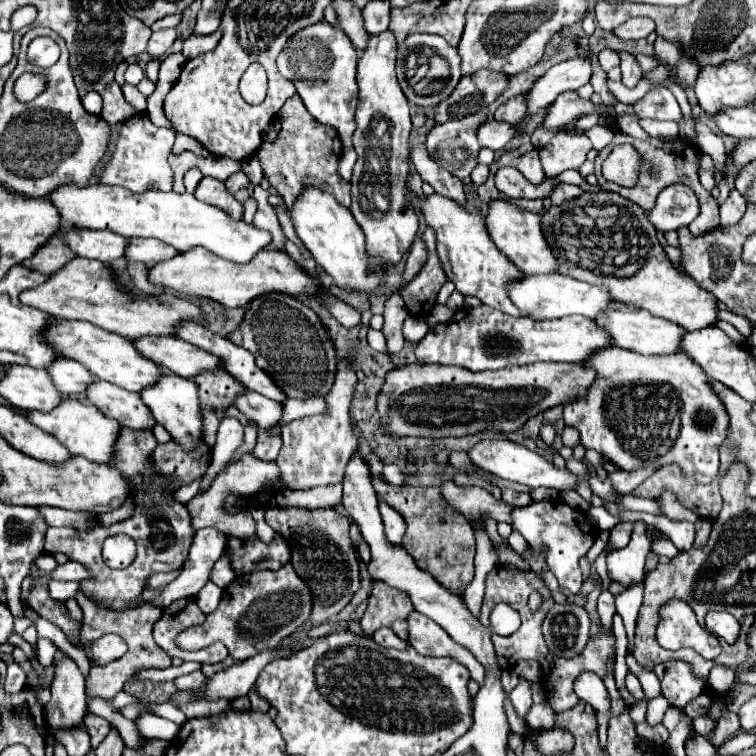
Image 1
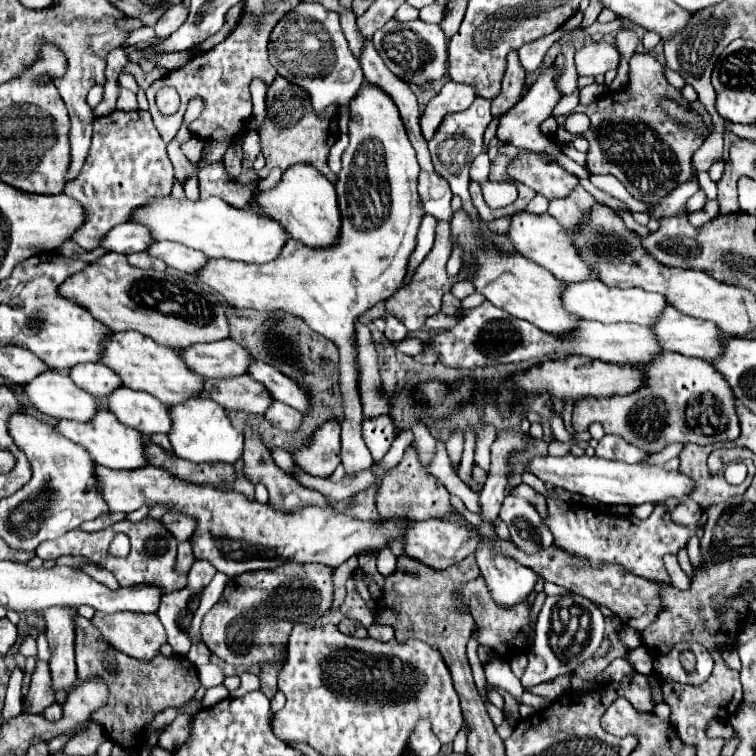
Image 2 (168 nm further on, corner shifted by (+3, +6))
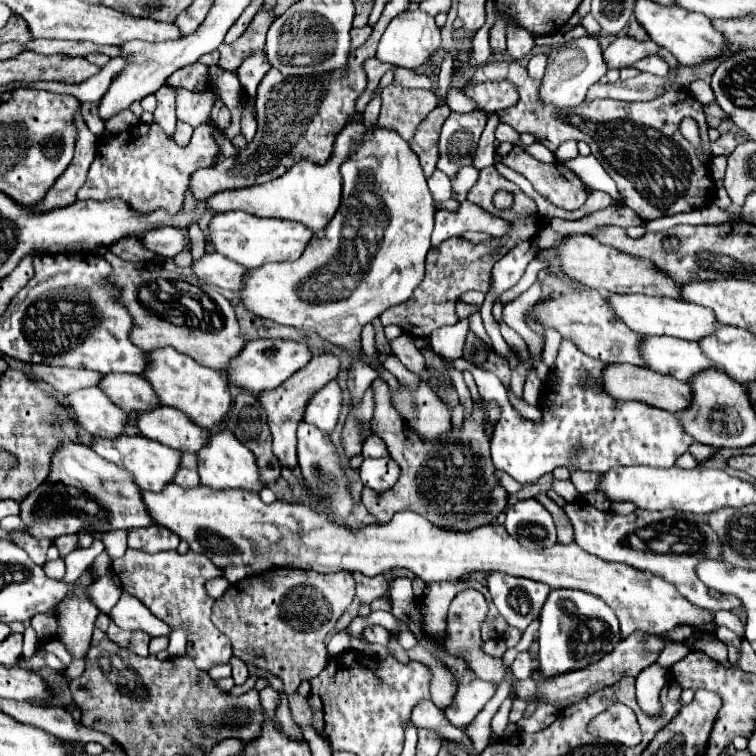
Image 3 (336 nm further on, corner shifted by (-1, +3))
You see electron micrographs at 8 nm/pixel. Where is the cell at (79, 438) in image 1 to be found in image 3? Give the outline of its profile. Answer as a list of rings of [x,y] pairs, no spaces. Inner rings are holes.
[[[121,434],[117,438],[99,438],[95,436],[91,440],[91,448],[103,456],[105,460],[117,464],[119,468],[127,470],[129,474],[133,474],[135,482],[143,488],[143,490],[151,490],[151,492],[157,492],[157,490],[163,490],[165,484],[169,484],[177,472],[177,466],[179,466],[179,452],[169,448],[169,446],[163,446],[161,442],[153,442],[145,436],[129,436],[129,434]]]

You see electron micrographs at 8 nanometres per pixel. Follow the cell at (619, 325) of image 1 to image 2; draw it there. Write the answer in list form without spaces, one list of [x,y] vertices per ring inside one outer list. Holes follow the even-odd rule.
[[[667,305],[661,319],[653,325],[665,351],[675,351],[685,357],[699,357],[705,361],[715,361],[725,343],[735,335],[719,331],[715,323],[681,315],[675,307]]]

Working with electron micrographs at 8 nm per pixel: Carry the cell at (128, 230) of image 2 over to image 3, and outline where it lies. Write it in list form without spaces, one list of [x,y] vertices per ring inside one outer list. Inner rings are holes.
[[[163,226],[163,228],[153,228],[153,230],[147,230],[141,238],[139,238],[139,244],[145,246],[147,250],[159,254],[159,256],[167,256],[167,258],[173,258],[175,254],[179,254],[183,248],[187,248],[187,238],[171,228],[171,226]]]

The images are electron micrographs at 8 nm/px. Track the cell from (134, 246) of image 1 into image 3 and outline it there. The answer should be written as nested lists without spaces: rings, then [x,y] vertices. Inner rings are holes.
[[[213,252],[213,254],[203,254],[199,260],[193,260],[189,270],[201,278],[203,282],[215,284],[225,290],[239,290],[241,288],[241,274],[245,268],[237,266],[233,260]]]

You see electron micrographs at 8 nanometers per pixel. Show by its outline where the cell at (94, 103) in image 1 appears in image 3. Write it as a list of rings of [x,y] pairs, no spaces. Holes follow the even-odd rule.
[[[111,58],[111,62],[105,64],[99,74],[87,78],[87,80],[81,82],[79,86],[73,86],[73,94],[75,94],[81,102],[91,102],[91,104],[99,106],[97,102],[101,102],[101,98],[105,96],[105,92],[107,92],[109,86],[111,86],[113,72],[119,72],[121,68],[125,68],[125,60],[123,60],[123,58]]]

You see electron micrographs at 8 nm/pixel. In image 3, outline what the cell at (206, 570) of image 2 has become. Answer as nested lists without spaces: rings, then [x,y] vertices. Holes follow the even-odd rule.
[[[223,576],[211,578],[211,580],[205,582],[205,590],[207,590],[207,594],[209,594],[213,600],[217,600],[227,588],[229,588],[229,582],[227,582]]]

